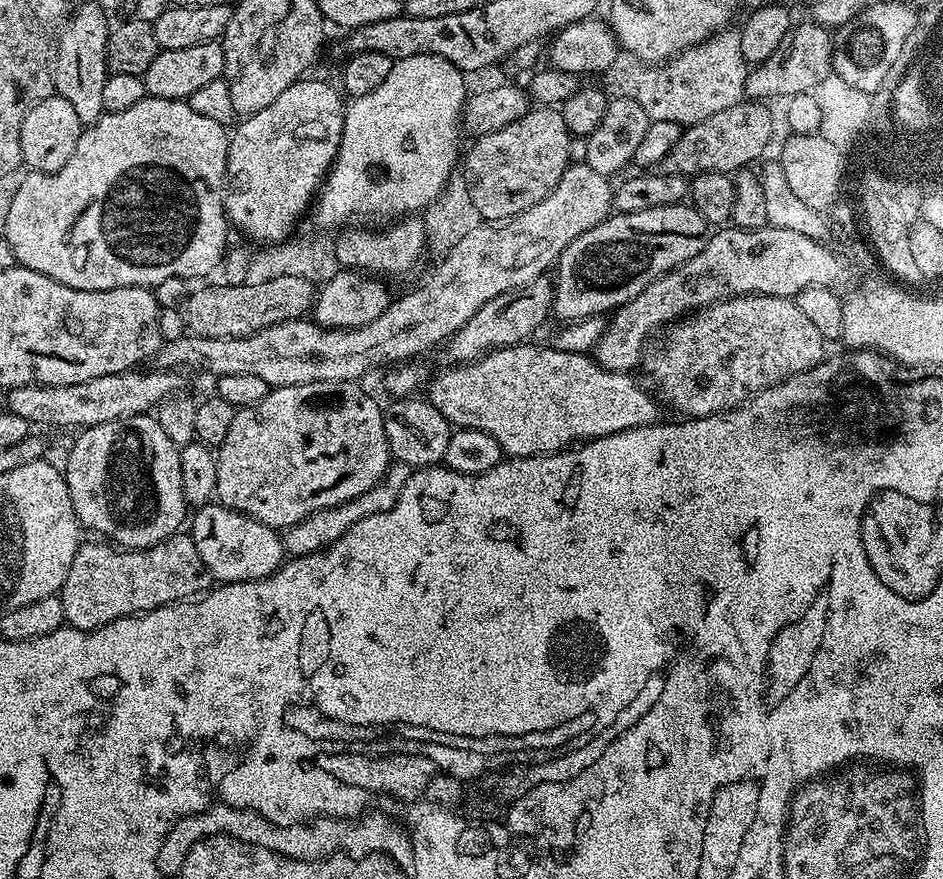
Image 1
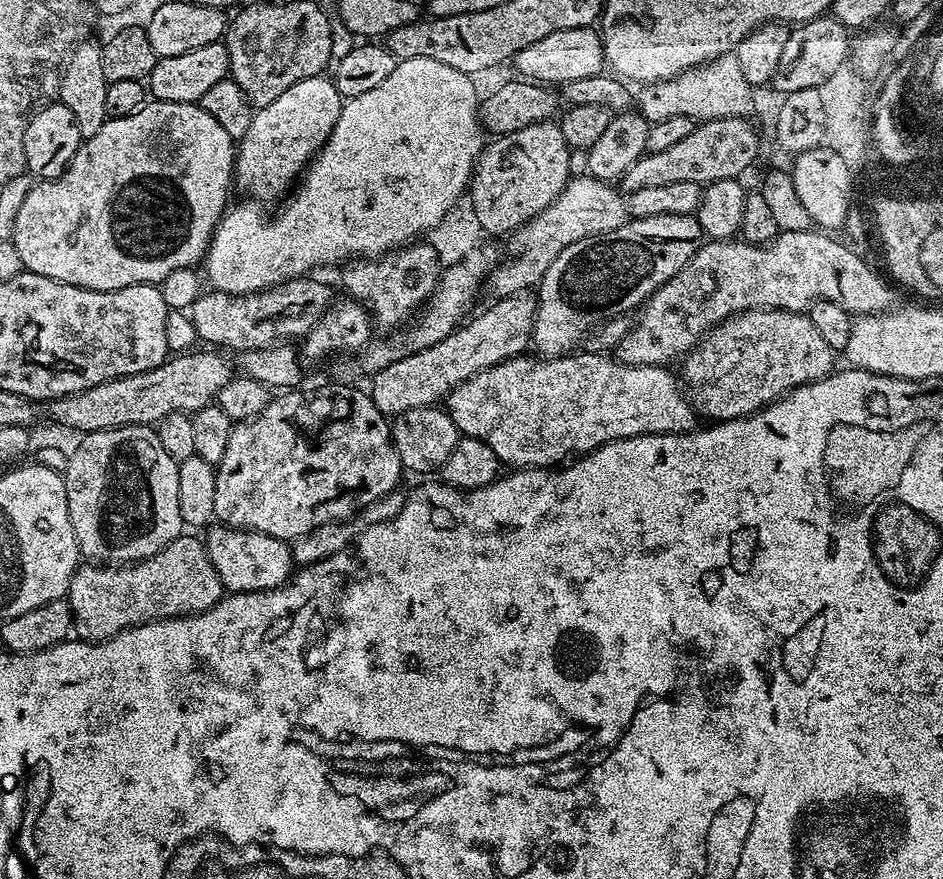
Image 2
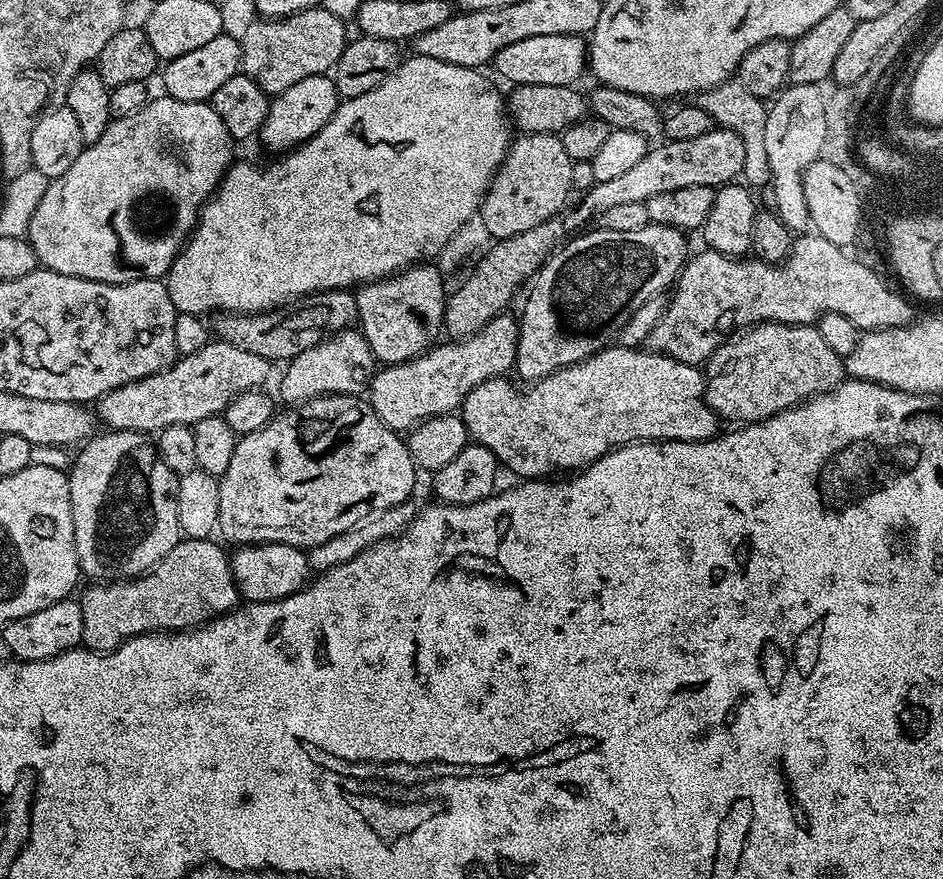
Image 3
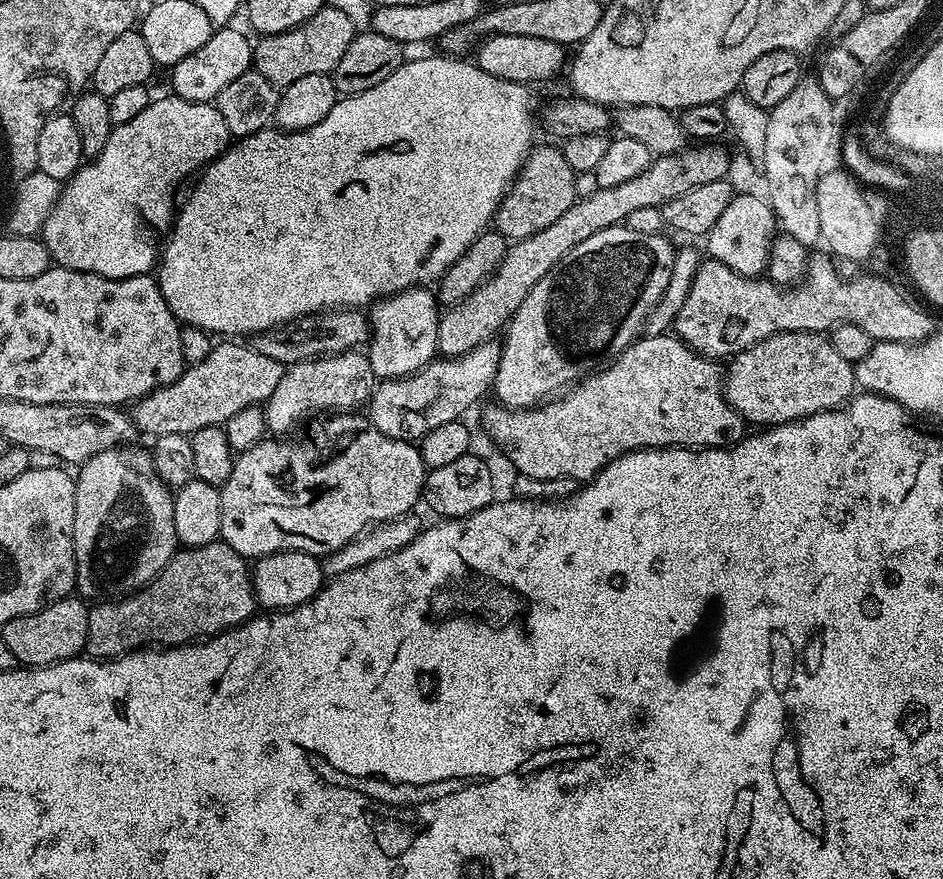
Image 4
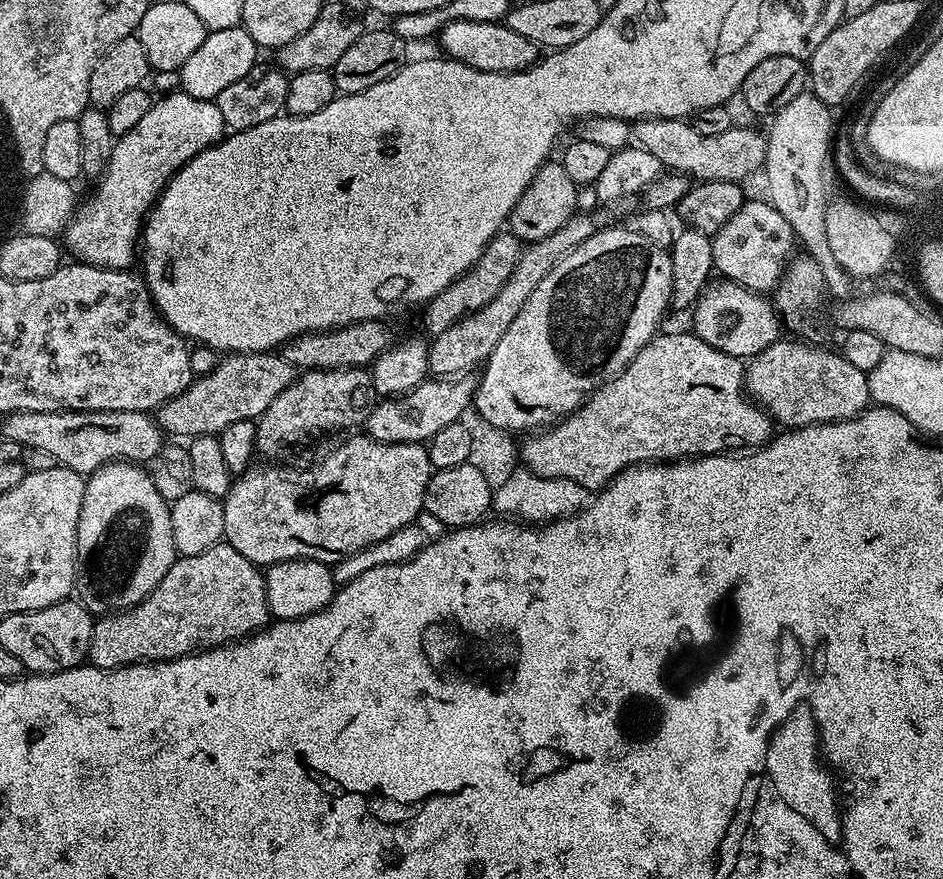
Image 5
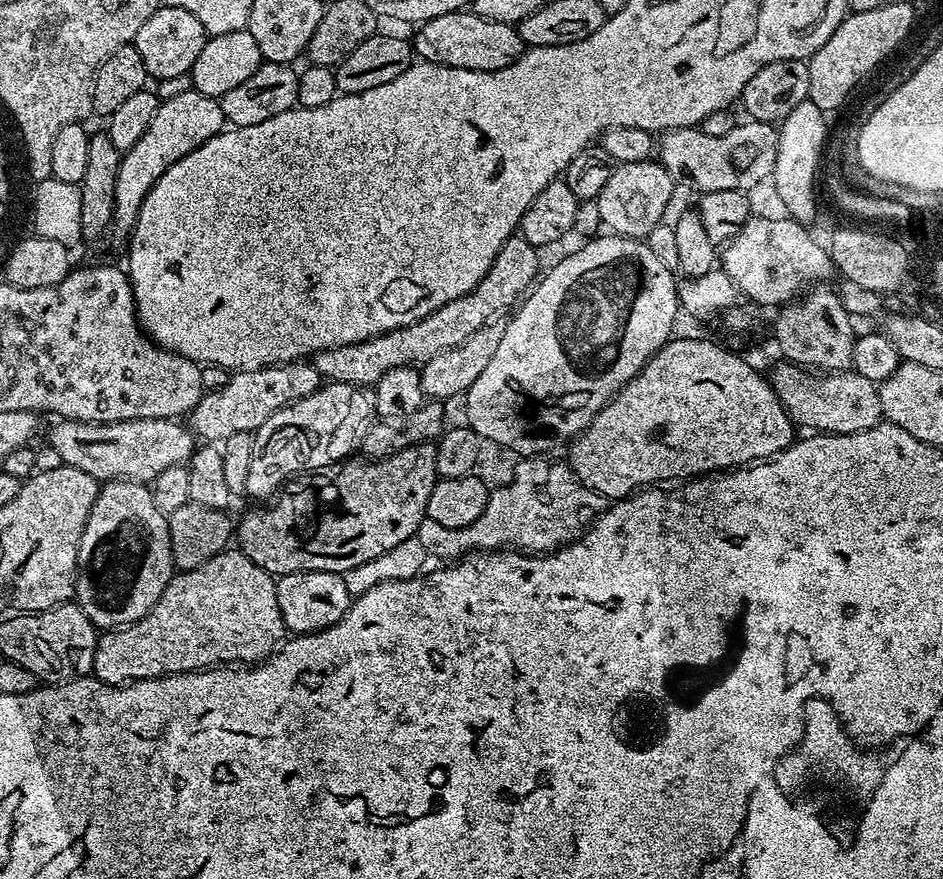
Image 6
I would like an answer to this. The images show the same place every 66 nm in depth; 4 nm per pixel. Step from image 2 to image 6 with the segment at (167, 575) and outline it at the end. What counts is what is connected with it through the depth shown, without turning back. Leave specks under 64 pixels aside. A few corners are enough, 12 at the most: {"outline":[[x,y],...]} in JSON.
{"outline":[[239,550],[177,571],[97,635],[107,684],[251,666],[286,636],[277,577]]}

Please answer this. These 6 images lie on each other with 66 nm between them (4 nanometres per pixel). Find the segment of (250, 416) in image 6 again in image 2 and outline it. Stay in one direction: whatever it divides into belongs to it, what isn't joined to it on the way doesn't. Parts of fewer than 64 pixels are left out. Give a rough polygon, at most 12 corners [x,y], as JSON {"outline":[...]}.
{"outline":[[216,350],[47,405],[76,434],[155,426],[213,403],[234,375]]}

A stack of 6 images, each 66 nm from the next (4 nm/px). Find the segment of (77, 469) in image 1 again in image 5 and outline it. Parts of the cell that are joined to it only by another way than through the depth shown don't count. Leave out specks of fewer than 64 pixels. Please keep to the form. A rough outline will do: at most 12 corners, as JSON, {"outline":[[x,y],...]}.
{"outline":[[139,464],[85,479],[75,595],[138,606],[178,553]]}

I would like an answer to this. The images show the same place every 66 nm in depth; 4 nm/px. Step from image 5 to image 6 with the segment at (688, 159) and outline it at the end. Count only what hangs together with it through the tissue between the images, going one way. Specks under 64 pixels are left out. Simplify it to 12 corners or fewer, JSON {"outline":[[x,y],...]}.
{"outline":[[669,128],[658,159],[697,193],[771,177],[779,131]]}

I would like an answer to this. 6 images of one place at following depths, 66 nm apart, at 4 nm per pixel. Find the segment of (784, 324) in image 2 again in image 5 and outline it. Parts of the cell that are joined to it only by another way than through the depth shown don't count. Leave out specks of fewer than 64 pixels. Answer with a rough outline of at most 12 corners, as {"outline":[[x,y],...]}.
{"outline":[[781,338],[747,391],[785,429],[869,407],[868,373],[839,351]]}

